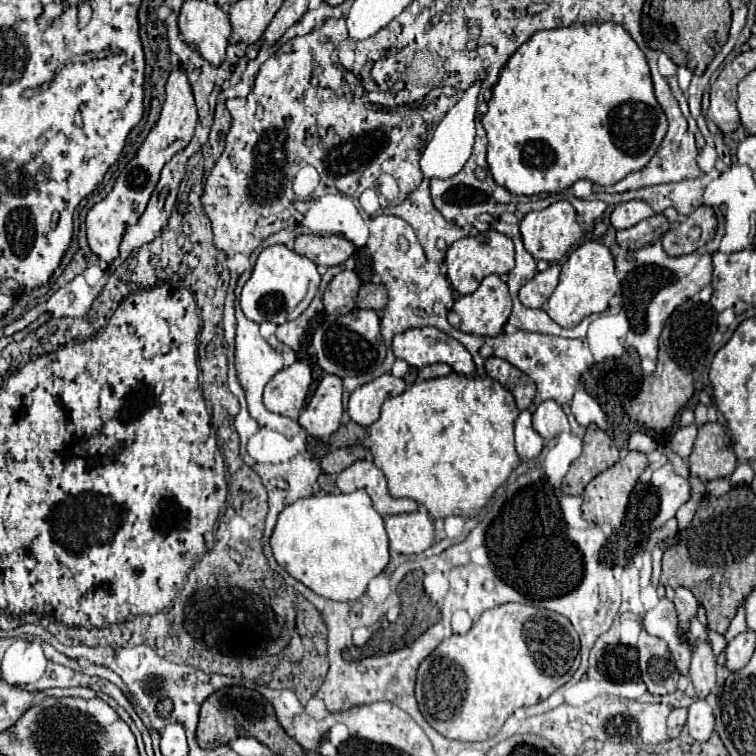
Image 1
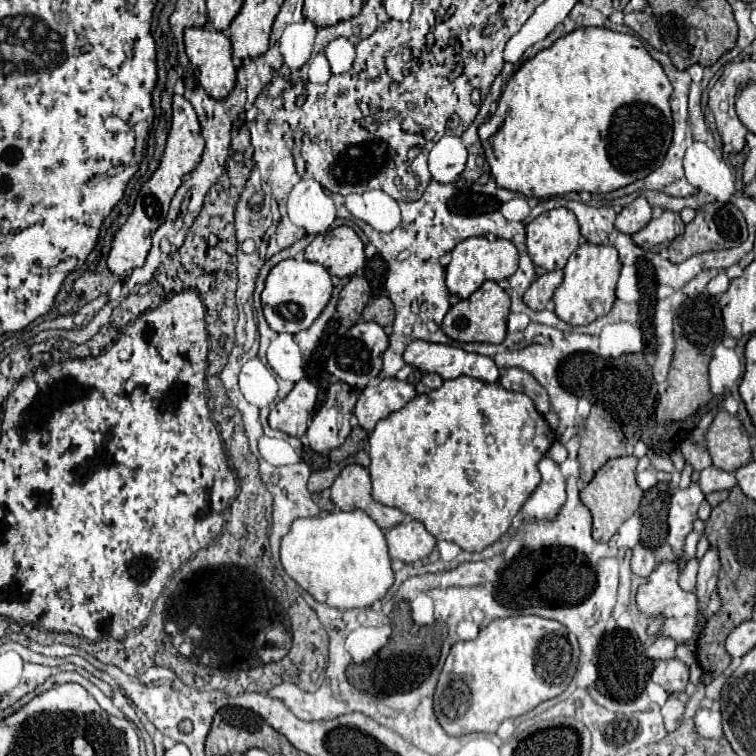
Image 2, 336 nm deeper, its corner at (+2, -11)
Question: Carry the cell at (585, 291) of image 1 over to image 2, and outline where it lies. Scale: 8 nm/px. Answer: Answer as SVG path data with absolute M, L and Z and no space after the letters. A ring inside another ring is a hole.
M582 244L570 258L564 268L564 280L554 292L554 304L556 304L556 316L572 326L590 324L600 316L608 314L616 296L614 288L620 274L620 260L614 246L604 244ZM598 302L598 308L596 308Z

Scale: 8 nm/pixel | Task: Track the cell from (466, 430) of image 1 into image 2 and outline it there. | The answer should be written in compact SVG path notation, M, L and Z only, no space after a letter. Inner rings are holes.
M472 376L444 380L438 390L416 396L402 410L376 424L368 450L372 498L420 520L438 540L456 542L468 552L482 552L508 530L512 518L538 488L538 462L552 442L554 432L526 394Z

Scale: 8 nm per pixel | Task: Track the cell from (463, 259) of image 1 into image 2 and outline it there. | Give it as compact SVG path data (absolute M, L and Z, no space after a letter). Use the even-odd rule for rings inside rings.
M474 236L474 238L466 238L460 244L456 244L456 248L452 250L452 262L444 268L446 268L448 290L460 298L468 298L486 280L500 282L504 278L510 278L518 268L518 250L510 240L504 240L504 238Z

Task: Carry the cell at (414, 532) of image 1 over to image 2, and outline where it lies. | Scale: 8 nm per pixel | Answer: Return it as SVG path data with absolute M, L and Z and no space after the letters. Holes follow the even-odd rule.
M418 520L402 522L386 530L386 542L390 556L406 564L424 560L436 546L436 538Z

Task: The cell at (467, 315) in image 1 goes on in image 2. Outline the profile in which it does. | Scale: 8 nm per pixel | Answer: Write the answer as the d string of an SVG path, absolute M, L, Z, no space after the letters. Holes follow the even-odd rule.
M492 280L484 282L470 298L454 304L442 320L442 330L456 342L492 342L498 344L506 338L506 322L510 312L508 294Z

